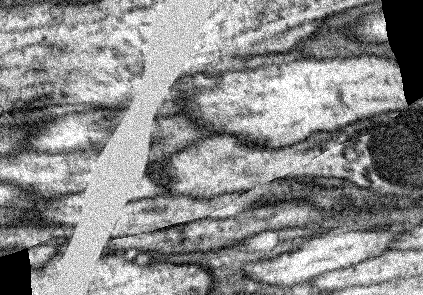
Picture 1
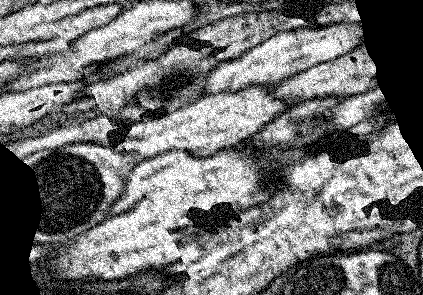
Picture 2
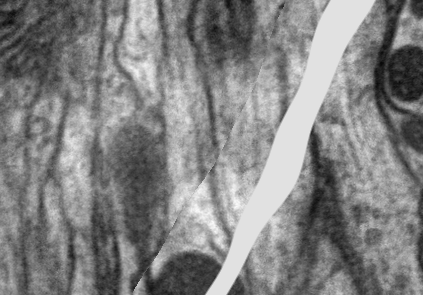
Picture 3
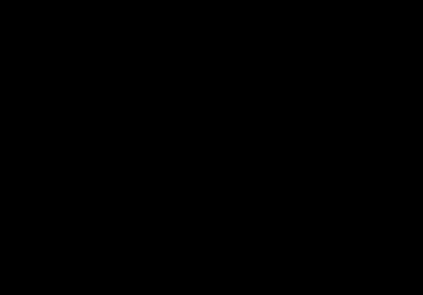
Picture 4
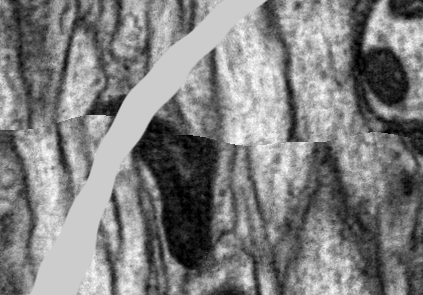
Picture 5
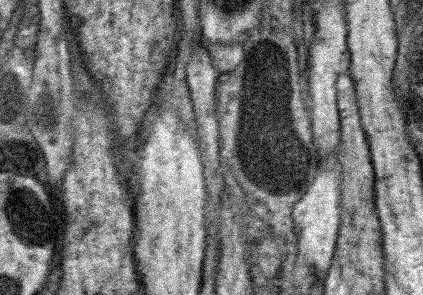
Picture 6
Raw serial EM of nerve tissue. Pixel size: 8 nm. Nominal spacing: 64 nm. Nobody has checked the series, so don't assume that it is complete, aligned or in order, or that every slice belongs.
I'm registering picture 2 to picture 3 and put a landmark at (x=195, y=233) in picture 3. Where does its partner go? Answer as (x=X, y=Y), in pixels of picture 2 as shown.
(x=121, y=179)

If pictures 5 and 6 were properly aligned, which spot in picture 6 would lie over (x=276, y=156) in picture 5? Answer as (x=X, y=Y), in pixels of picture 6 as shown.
(x=175, y=147)

